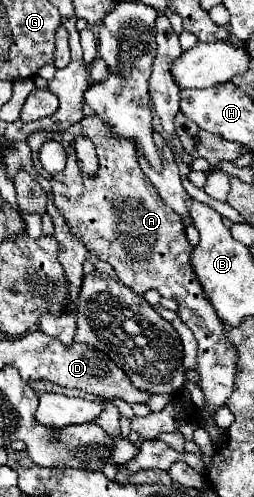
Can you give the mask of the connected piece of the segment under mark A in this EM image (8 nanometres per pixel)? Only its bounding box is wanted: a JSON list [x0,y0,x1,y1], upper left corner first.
[26,115,238,447]

